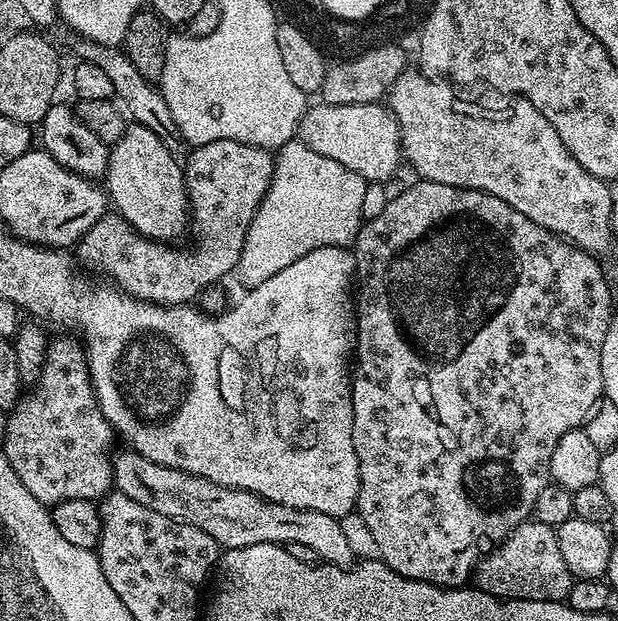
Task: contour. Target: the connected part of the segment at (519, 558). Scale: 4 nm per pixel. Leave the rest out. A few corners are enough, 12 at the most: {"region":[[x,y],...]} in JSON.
{"region":[[520,523],[474,568],[499,599],[567,600],[556,527]]}

